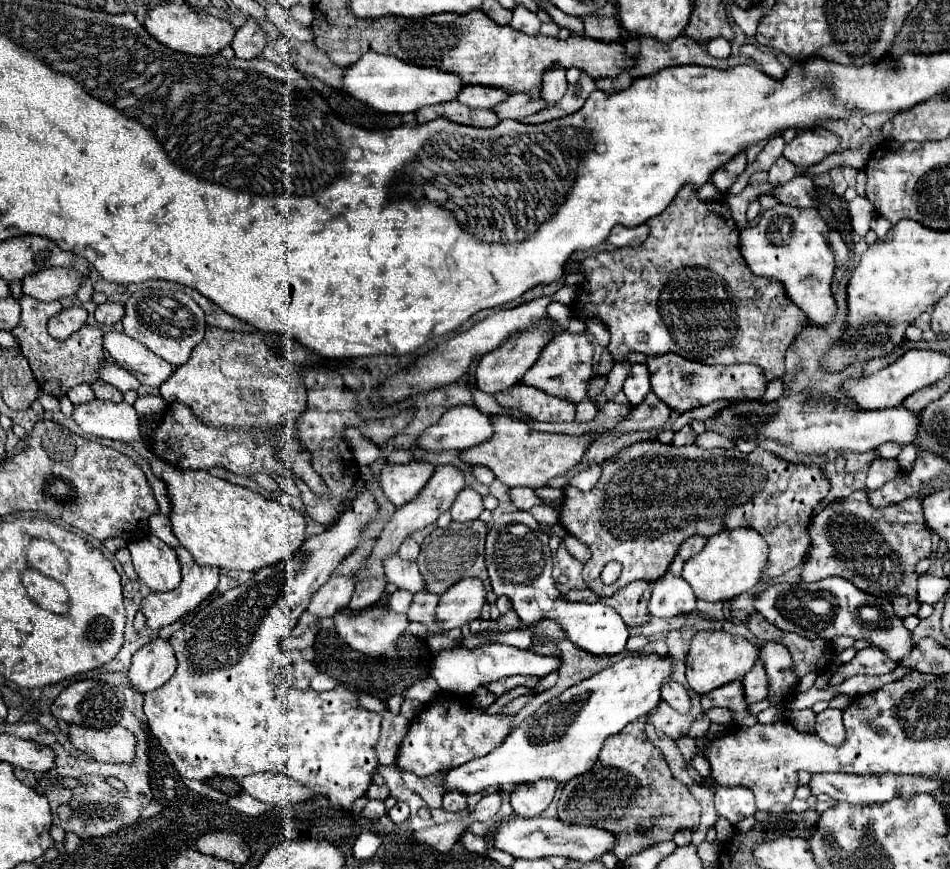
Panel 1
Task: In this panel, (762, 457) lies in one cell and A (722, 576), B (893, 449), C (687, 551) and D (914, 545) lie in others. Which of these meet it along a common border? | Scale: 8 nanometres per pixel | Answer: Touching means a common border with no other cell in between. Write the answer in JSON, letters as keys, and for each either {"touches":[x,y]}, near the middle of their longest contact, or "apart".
{"A":{"touches":[758,533]},"B":"apart","C":{"touches":[688,538]},"D":{"touches":[808,538]}}

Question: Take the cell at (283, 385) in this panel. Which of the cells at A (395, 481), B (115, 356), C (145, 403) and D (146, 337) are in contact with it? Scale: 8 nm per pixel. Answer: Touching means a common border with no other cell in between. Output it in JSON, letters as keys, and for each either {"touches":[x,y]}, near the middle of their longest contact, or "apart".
{"A":"apart","B":{"touches":[167,379]},"C":{"touches":[164,399]},"D":{"touches":[193,349]}}

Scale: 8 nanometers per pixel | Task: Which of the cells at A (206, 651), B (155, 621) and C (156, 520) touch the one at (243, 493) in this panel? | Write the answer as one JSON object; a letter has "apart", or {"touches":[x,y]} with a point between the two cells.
{"A":{"touches":[281,559]},"B":{"touches":[193,559]},"C":{"touches":[172,531]}}

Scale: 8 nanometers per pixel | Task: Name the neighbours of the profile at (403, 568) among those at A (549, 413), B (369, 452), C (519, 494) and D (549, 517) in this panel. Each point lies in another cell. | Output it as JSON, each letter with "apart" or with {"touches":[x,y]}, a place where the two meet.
{"A":"apart","B":"apart","C":"apart","D":"apart"}

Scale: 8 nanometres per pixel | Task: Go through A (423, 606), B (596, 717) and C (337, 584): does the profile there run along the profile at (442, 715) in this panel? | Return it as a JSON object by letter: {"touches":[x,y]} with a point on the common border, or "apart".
{"A":"apart","B":{"touches":[483,755]},"C":"apart"}

